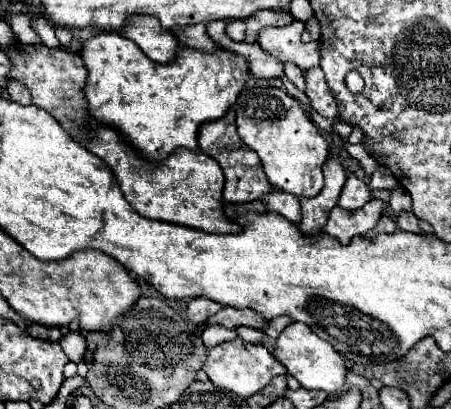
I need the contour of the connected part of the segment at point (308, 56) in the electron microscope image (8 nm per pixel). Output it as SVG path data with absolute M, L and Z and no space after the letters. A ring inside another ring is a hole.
M293 20L289 26L281 28L263 28L259 34L257 44L269 52L275 54L283 62L295 62L301 70L319 66L319 42L311 40L309 44L301 42L301 32L305 30L305 24L299 20Z

